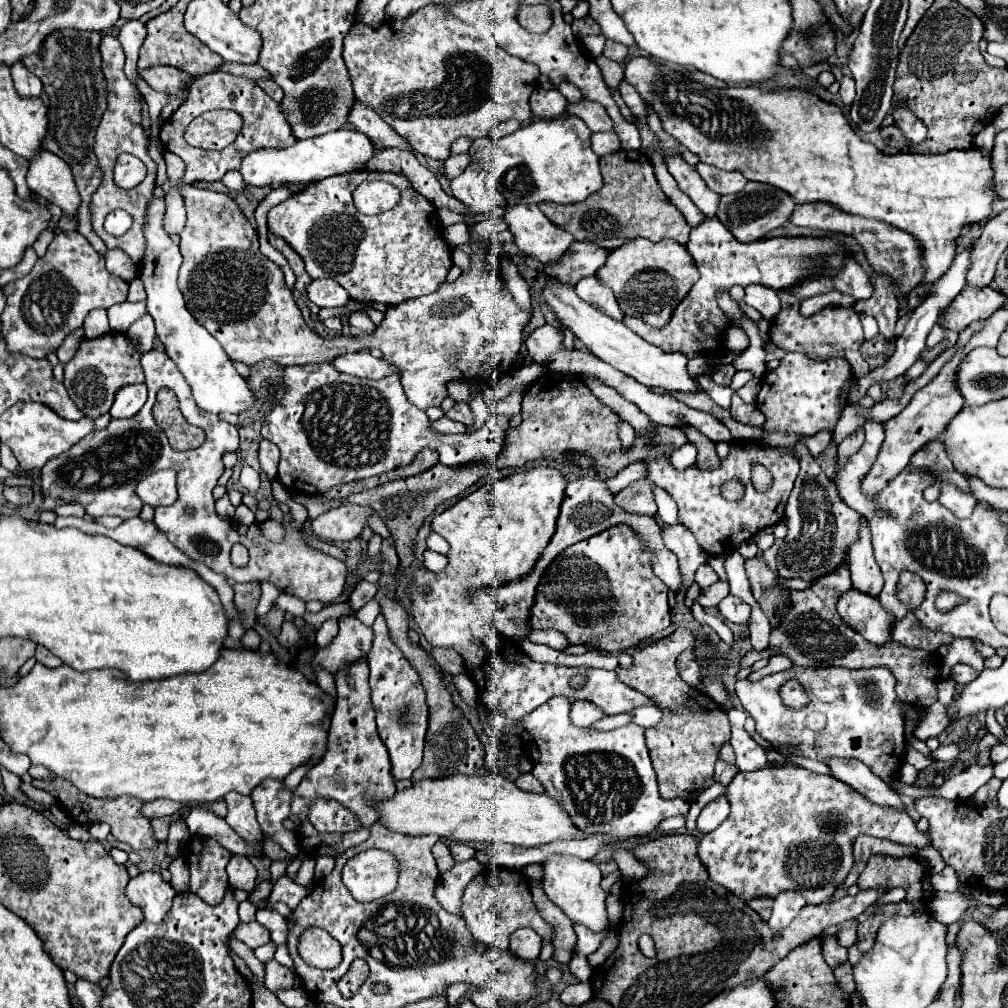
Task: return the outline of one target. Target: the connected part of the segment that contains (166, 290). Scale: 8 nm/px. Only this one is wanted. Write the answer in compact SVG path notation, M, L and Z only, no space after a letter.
M155 199L151 207L147 209L147 225L145 225L147 251L139 271L139 279L143 281L143 287L147 293L147 311L155 319L157 337L165 345L165 353L183 373L185 381L191 387L195 403L203 411L209 411L215 415L223 411L229 411L229 413L249 411L255 399L251 389L247 387L247 381L235 371L233 363L229 361L227 353L217 343L217 339L209 335L209 331L201 327L185 307L185 299L177 287L177 271L181 267L181 253L179 253L179 247L163 231L165 211L166 205L161 199Z

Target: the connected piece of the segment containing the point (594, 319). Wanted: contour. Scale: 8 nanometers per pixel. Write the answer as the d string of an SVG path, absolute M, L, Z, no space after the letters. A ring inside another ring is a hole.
M539 276L534 282L531 289L533 298L537 301L541 308L541 312L547 324L559 328L560 322L567 327L571 327L571 331L577 335L577 339L601 361L613 365L615 369L631 375L633 379L637 379L639 383L647 385L647 387L661 387L665 391L681 391L681 393L695 393L699 391L699 383L689 375L687 371L687 357L679 351L675 353L667 353L651 343L647 343L645 339L641 339L637 333L633 333L629 327L625 327L625 323L621 321L613 321L611 317L603 315L599 309L595 309L593 305L581 301L575 293L573 287L557 283L557 281L549 281L543 295L542 290L546 285L544 276ZM549 307L555 311L549 310ZM557 317L559 317L559 321Z

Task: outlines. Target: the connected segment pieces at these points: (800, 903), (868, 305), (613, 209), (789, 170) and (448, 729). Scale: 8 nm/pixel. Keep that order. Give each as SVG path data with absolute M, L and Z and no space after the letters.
M783 891L783 893L779 893L775 897L773 915L769 919L771 931L775 935L779 935L793 921L793 917L801 911L801 907L805 907L805 905L807 905L807 901L797 891Z
M871 275L871 283L873 283L873 297L871 299L863 299L855 303L855 311L859 313L867 313L871 317L877 319L879 323L879 331L881 335L893 343L893 331L895 331L895 323L897 323L897 313L899 313L899 303L893 291L893 283L887 277L881 275Z
M621 149L617 153L601 157L599 163L603 175L613 175L613 183L605 183L599 191L595 191L595 195L589 195L583 203L543 203L543 213L553 223L569 231L577 241L589 241L607 251L613 251L635 237L645 237L649 241L675 239L681 245L687 243L689 229L685 229L685 219L679 209L671 205L663 195L653 173L653 165L641 151Z
M633 57L625 65L625 79L639 91L643 101L655 107L665 131L673 135L681 147L699 155L701 163L723 171L739 171L747 177L747 181L779 187L787 191L795 203L831 203L849 215L885 221L911 233L923 249L923 291L931 291L931 283L939 279L939 275L945 275L947 267L951 267L957 239L961 237L961 227L987 221L993 213L993 201L999 199L993 187L991 155L983 153L977 145L967 151L949 151L945 155L919 155L909 151L885 155L873 143L867 143L855 135L837 105L825 103L813 93L799 89L765 91L761 87L713 89L685 75L685 69L645 57Z
M381 589L375 595L375 599L379 601L381 613L387 619L391 639L407 655L407 659L415 665L415 669L421 675L421 683L423 683L423 687L427 691L429 727L427 727L427 737L425 737L425 755L423 755L421 767L413 773L411 781L417 783L421 779L441 779L441 777L451 777L451 775L457 775L457 773L473 775L483 765L483 759L485 759L483 745L479 743L473 727L463 719L461 711L457 711L455 705L451 703L451 693L445 689L445 683L443 683L441 673L431 667L427 653L419 645L415 645L415 643L409 641L409 637L407 637L407 621L409 621L409 615L403 611L403 607L399 603L395 603L393 597L387 597L385 595L385 589Z

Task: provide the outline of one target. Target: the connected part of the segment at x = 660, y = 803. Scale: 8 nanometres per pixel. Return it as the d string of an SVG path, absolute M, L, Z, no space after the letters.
M565 697L549 699L519 723L513 723L483 705L479 705L479 709L487 713L487 723L495 731L513 727L521 737L523 751L531 757L531 773L539 783L543 783L547 795L555 797L575 825L579 825L587 835L609 833L635 837L655 831L655 827L667 817L687 815L689 811L687 801L661 799L657 775L645 745L645 729L639 725L629 723L605 733L573 727L569 721L571 703L567 703Z

